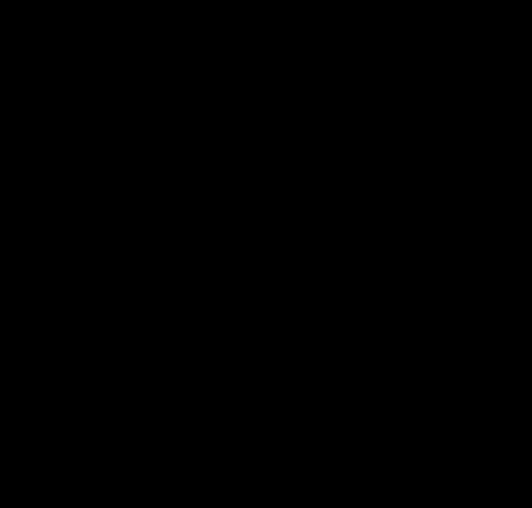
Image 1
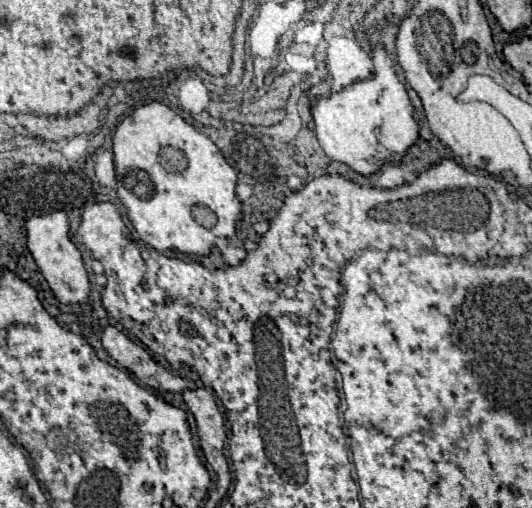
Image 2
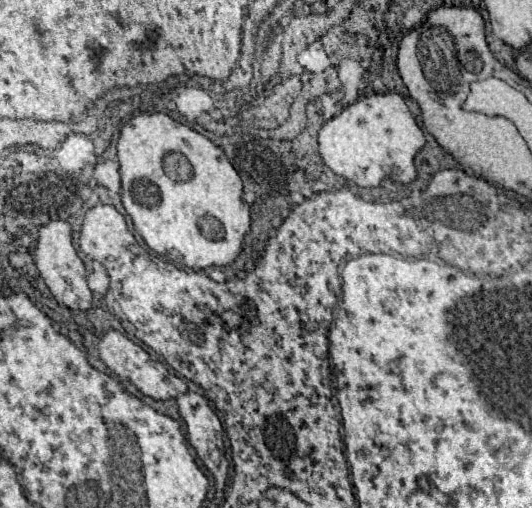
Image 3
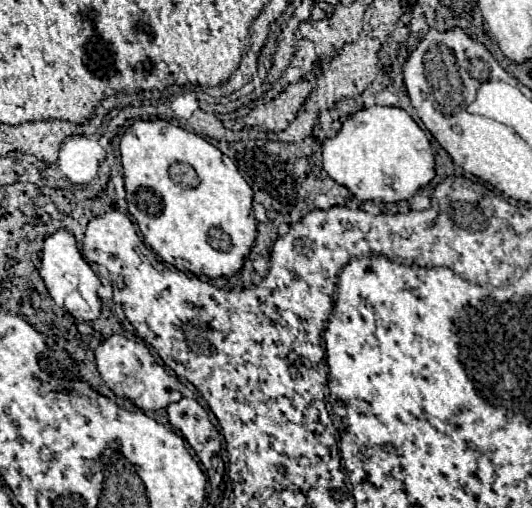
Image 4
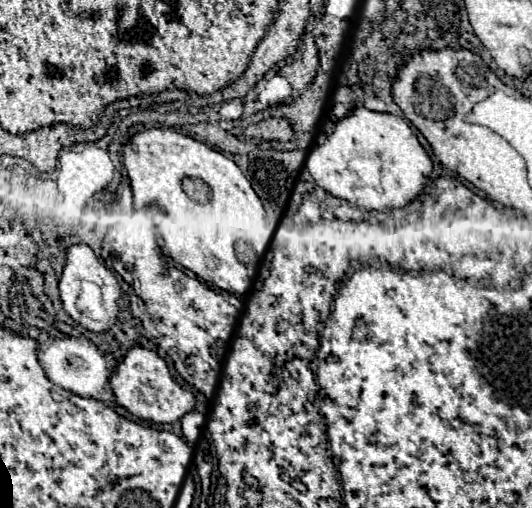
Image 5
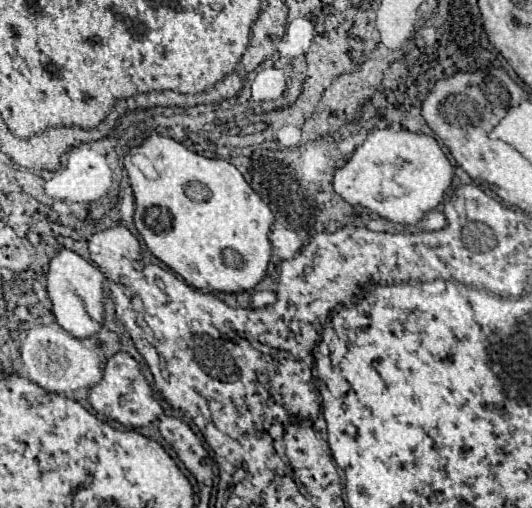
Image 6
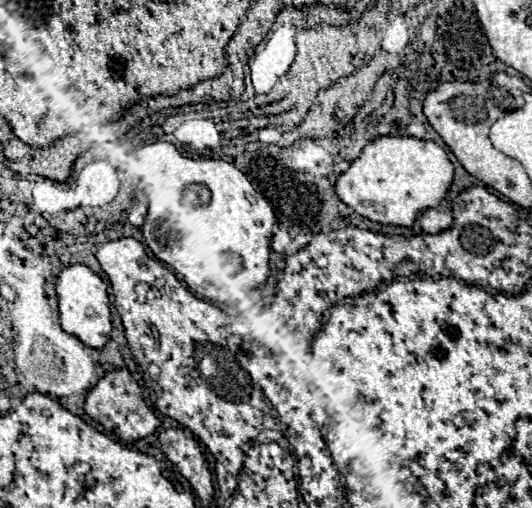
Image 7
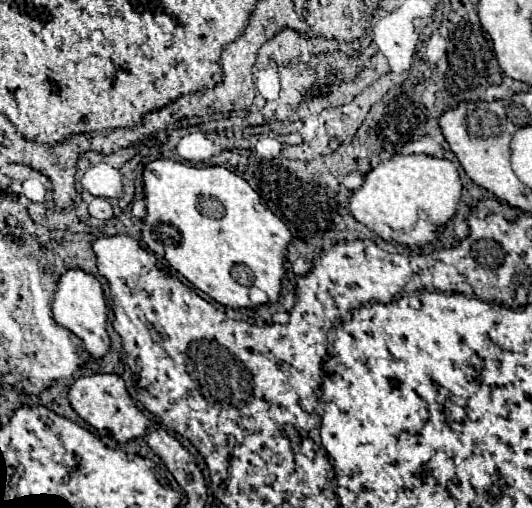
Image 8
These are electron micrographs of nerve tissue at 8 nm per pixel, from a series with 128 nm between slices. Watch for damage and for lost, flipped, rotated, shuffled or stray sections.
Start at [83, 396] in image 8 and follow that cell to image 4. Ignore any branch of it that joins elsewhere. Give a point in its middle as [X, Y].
[130, 369]

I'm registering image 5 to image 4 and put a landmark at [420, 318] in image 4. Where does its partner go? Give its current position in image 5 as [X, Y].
[420, 315]

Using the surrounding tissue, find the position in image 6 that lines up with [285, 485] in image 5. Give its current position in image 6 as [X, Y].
[292, 490]

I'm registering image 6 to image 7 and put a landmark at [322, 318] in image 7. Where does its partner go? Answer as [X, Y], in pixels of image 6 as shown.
[327, 324]

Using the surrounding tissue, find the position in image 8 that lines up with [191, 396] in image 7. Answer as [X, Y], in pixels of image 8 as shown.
[186, 390]

